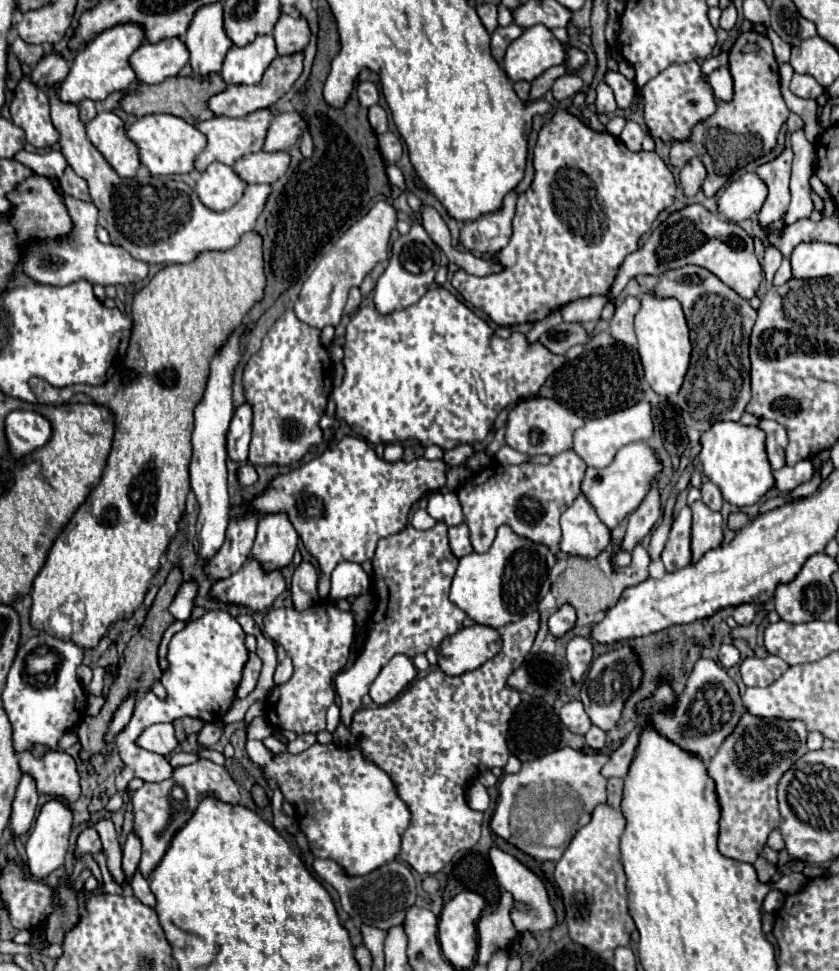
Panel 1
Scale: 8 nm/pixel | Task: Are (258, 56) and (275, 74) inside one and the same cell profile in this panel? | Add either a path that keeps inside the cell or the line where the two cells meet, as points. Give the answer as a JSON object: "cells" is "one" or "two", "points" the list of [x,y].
{"cells":"two","points":[[228,85],[258,84],[261,81],[261,78],[263,77],[265,70],[269,67],[269,64],[271,64],[271,62],[278,55]]}

